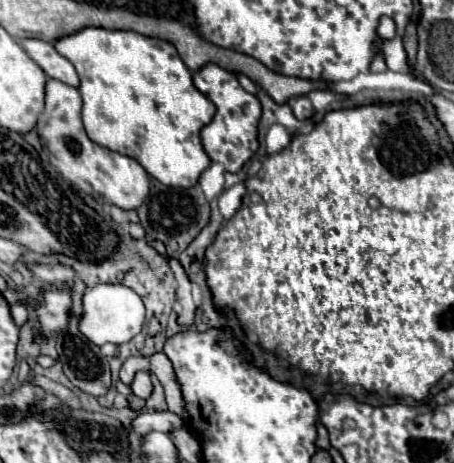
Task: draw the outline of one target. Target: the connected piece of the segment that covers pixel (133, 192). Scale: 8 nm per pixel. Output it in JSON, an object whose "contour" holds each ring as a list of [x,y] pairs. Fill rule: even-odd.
{"contour":[[[48,78],[46,104],[44,104],[36,130],[38,130],[44,152],[48,154],[50,164],[72,186],[86,192],[94,200],[104,202],[104,204],[114,204],[122,210],[136,210],[148,194],[150,178],[146,170],[138,162],[134,162],[134,158],[122,156],[118,152],[112,152],[92,142],[82,126],[80,110],[82,110],[82,98],[80,98],[78,88],[58,82],[54,78]]]}

